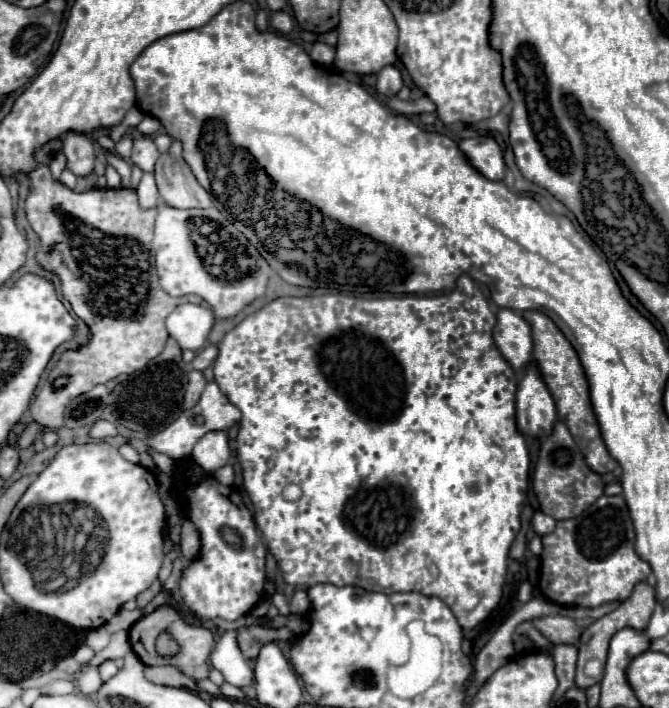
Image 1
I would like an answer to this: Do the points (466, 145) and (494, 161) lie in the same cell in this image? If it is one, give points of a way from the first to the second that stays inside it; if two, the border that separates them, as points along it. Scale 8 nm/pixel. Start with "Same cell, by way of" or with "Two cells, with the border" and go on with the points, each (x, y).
Same cell, by way of (485, 153), (494, 150), (496, 158)

